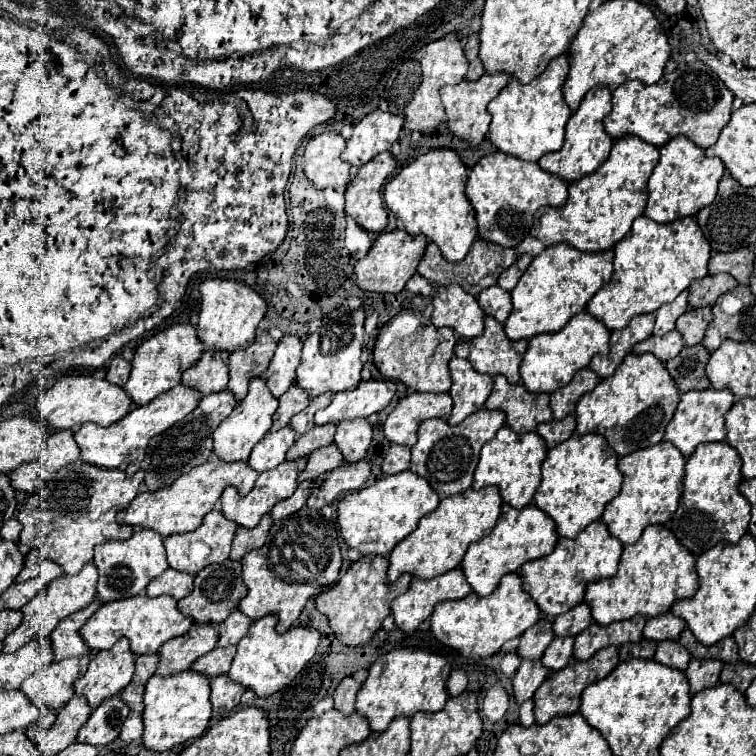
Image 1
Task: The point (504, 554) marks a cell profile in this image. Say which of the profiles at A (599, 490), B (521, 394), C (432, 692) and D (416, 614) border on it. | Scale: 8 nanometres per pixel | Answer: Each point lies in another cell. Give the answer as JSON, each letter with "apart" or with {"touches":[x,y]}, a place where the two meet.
{"A":{"touches":[548,516]},"B":"apart","C":"apart","D":{"touches":[466,578]}}

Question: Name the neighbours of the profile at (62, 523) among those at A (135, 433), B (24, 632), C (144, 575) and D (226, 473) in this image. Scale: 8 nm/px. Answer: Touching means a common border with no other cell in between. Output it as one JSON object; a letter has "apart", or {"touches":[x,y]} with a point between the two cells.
{"A":{"touches":[101,466]},"B":{"touches":[79,570]},"C":{"touches":[112,539]},"D":{"touches":[123,508]}}

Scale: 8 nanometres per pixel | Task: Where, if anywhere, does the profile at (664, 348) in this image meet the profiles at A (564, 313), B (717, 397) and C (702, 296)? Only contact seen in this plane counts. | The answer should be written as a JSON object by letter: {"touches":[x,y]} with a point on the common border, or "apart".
{"A":"apart","B":"apart","C":"apart"}

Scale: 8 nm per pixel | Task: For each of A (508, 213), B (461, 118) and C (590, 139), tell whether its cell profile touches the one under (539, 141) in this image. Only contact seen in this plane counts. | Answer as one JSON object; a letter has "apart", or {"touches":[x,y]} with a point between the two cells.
{"A":{"touches":[515,156]},"B":{"touches":[491,100]},"C":{"touches":[563,138]}}

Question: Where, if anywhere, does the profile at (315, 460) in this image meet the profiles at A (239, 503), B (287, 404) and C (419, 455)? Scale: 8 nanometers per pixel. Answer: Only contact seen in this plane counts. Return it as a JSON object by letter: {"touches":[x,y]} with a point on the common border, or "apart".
{"A":{"touches":[302,469]},"B":"apart","C":"apart"}

